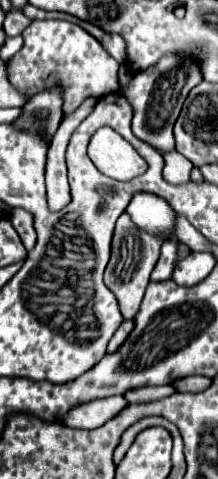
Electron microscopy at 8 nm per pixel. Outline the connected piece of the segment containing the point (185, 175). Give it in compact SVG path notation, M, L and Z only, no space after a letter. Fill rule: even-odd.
M176 150L170 154L164 154L164 178L170 184L186 184L190 180L190 172L192 172L192 162L188 162L186 158L182 158L182 154L178 154Z

